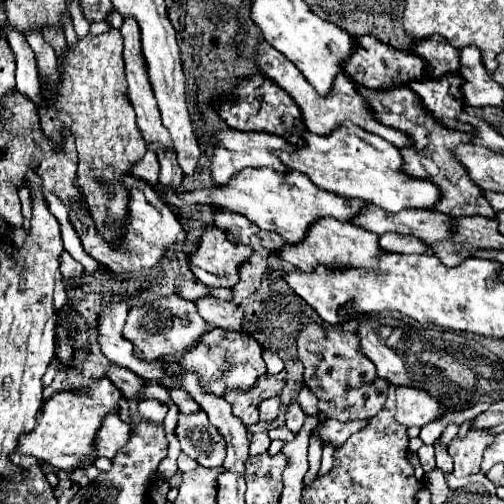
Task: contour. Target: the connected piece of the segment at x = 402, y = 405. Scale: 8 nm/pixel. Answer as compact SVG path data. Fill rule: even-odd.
M397 387L395 419L407 427L423 427L435 419L439 403L419 387Z

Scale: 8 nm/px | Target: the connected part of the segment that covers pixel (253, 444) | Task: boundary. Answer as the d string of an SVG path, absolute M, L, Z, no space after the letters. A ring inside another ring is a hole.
M259 432L250 437L249 455L255 456L265 453L271 444L266 432Z

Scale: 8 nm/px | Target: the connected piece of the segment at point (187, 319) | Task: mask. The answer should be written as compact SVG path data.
M167 295L153 303L137 305L129 309L127 323L123 327L123 337L133 343L133 353L143 361L163 359L165 355L183 353L189 345L195 343L207 329L207 323L195 311L195 305L179 295Z

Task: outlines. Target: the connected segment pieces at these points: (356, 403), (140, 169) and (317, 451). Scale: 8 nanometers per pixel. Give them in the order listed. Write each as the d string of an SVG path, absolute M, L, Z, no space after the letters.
M309 323L297 335L297 349L305 367L303 381L319 399L321 413L337 421L353 421L371 419L381 411L389 383L377 377L375 365L365 355L359 355L359 337L355 333Z
M147 151L143 159L139 159L135 165L131 165L131 173L139 179L145 179L149 185L157 185L157 173L159 173L159 163L155 159L153 151Z
M312 435L309 440L308 447L308 463L309 470L304 477L304 485L311 485L315 477L317 477L317 472L319 471L321 464L323 443L318 435Z

